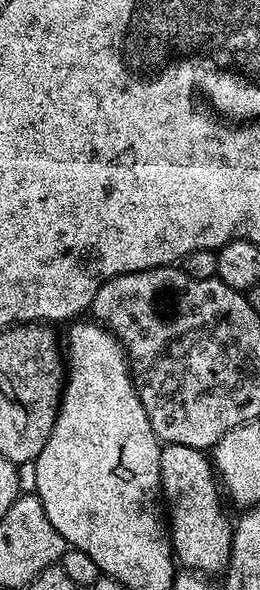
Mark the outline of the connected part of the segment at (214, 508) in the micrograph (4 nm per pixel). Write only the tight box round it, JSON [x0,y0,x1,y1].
[158,444,233,574]

